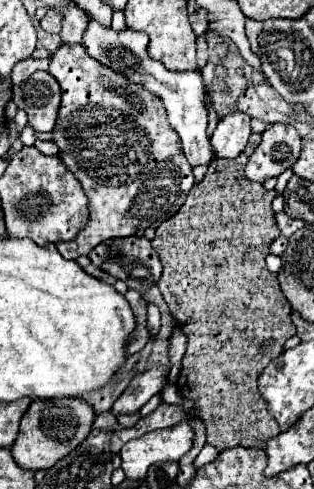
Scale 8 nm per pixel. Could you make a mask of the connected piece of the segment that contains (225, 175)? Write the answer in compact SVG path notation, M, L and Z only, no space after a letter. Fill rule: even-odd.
M251 133L245 151L237 159L213 159L207 167L205 179L189 191L181 211L177 211L169 221L163 221L151 241L163 263L159 291L189 339L177 389L183 397L195 401L199 419L207 427L207 443L215 445L219 451L237 445L263 449L267 439L281 433L257 389L257 377L275 357L281 355L283 343L295 335L291 305L281 293L277 275L273 275L265 265L269 245L279 237L279 227L273 217L275 213L271 209L275 191L267 191L261 183L245 177L245 165L259 143L261 135Z

